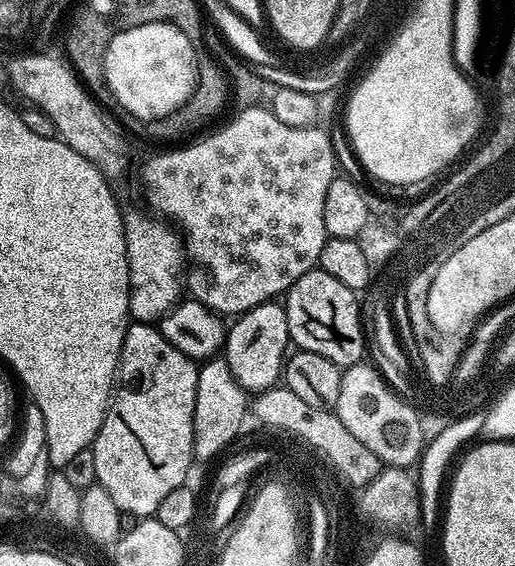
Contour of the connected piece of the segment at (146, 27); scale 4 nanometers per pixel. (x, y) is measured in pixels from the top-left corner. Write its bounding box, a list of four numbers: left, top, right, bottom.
[105,23,198,121]

